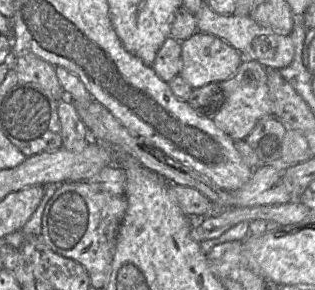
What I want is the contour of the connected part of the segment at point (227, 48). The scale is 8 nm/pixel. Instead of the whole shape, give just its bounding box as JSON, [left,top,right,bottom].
[181,32,243,89]

